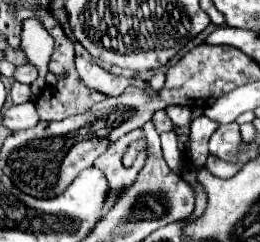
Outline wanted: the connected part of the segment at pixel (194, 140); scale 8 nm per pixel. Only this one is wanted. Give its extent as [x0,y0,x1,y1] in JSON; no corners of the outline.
[189,116,219,170]

